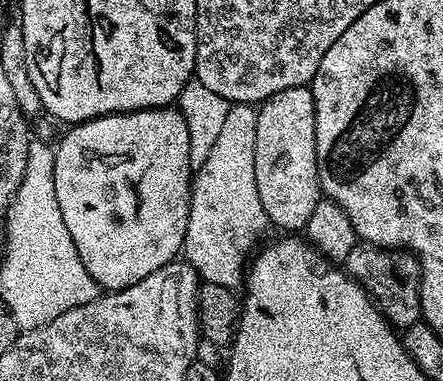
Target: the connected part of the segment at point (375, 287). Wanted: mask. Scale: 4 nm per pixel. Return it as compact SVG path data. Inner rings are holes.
M357 243L350 247L350 255L346 255L342 268L367 291L389 325L402 331L421 320L420 263L416 260L416 254L406 249L383 249L377 245Z

